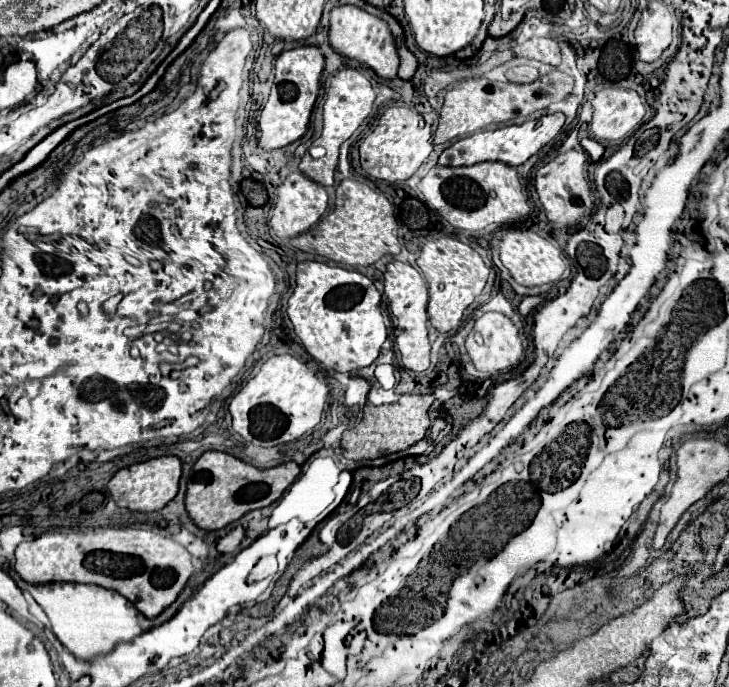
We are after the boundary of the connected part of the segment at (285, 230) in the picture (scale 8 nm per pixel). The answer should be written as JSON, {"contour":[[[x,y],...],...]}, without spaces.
{"contour":[[[296,171],[296,173],[290,173],[284,183],[278,187],[278,193],[276,193],[276,203],[272,207],[272,213],[270,213],[270,229],[274,235],[278,237],[296,237],[304,231],[308,231],[312,225],[316,225],[320,221],[320,217],[326,213],[328,209],[328,193],[322,185],[318,185],[316,181],[308,179],[304,173]]]}

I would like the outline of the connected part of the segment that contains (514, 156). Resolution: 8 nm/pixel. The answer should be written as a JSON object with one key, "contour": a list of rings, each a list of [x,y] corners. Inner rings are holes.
{"contour":[[[552,113],[552,115],[540,117],[538,121],[524,121],[522,125],[500,127],[494,131],[480,131],[470,137],[464,137],[464,139],[452,143],[448,149],[444,149],[438,163],[448,165],[448,167],[476,165],[476,163],[484,163],[484,161],[502,161],[506,165],[522,165],[536,151],[540,151],[552,137],[556,137],[560,133],[562,125],[564,125],[564,115]]]}

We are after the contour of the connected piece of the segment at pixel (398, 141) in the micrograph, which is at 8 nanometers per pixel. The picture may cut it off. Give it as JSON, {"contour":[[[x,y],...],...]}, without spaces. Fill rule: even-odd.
{"contour":[[[388,107],[380,119],[374,131],[362,141],[360,145],[360,163],[362,169],[374,177],[384,179],[388,183],[406,181],[416,173],[416,169],[426,161],[426,157],[432,153],[432,131],[430,125],[424,123],[422,115],[416,109],[410,107]]]}

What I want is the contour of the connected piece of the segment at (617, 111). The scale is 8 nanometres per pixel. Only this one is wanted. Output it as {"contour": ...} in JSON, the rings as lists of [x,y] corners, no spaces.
{"contour":[[[606,87],[596,93],[594,115],[590,123],[590,133],[594,139],[618,141],[628,135],[642,123],[646,109],[642,99],[632,89]]]}

